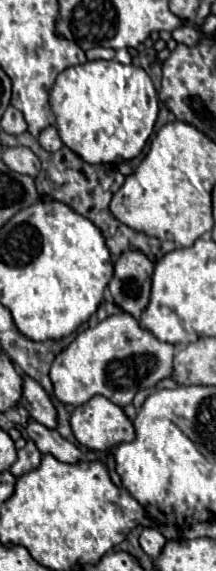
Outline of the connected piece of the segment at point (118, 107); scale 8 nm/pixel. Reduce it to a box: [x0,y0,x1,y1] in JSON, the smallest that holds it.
[50,60,158,164]

